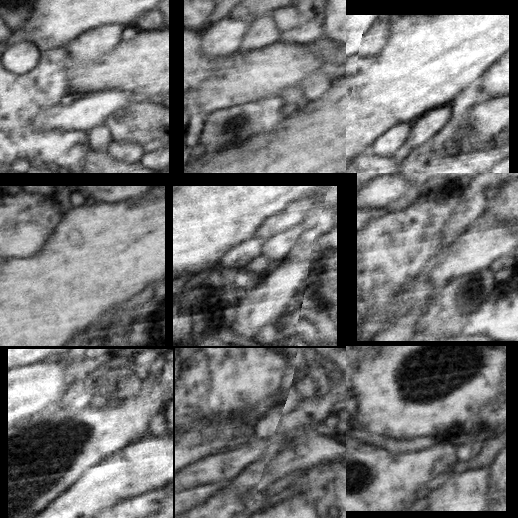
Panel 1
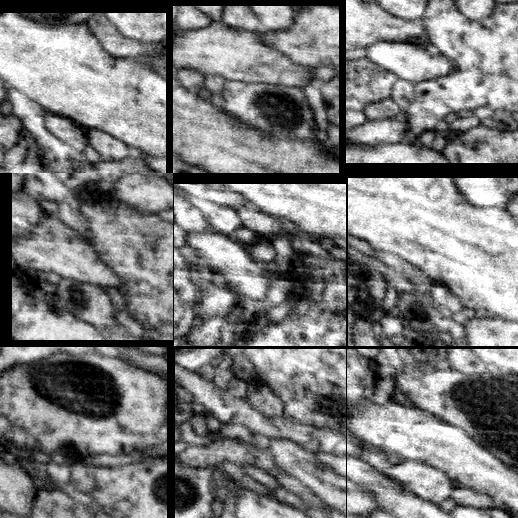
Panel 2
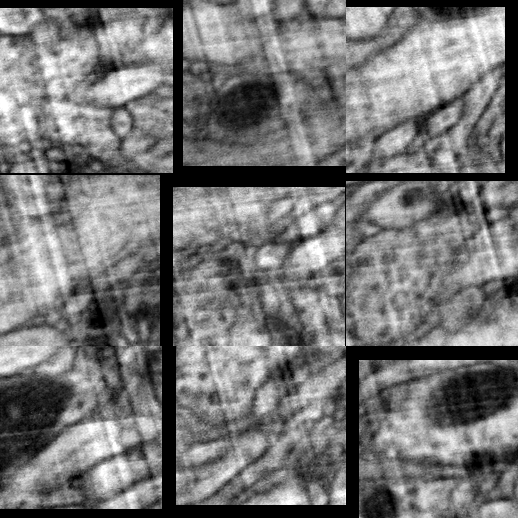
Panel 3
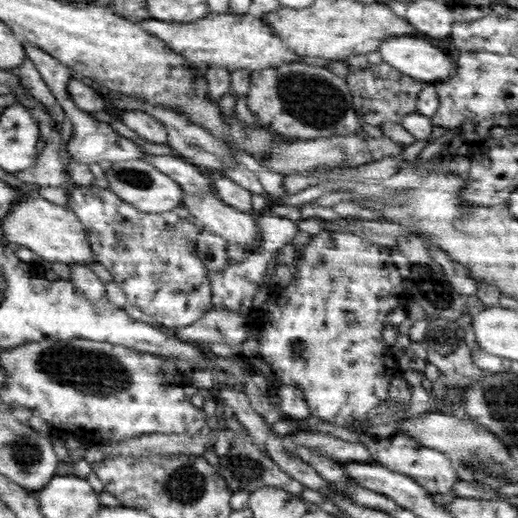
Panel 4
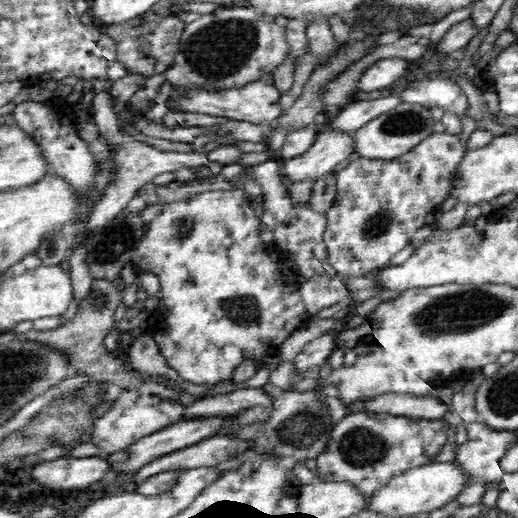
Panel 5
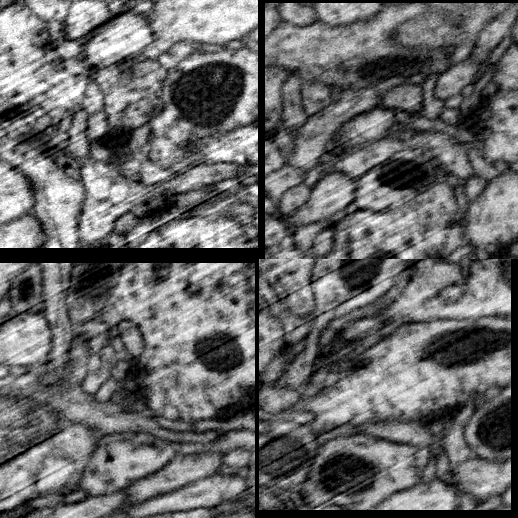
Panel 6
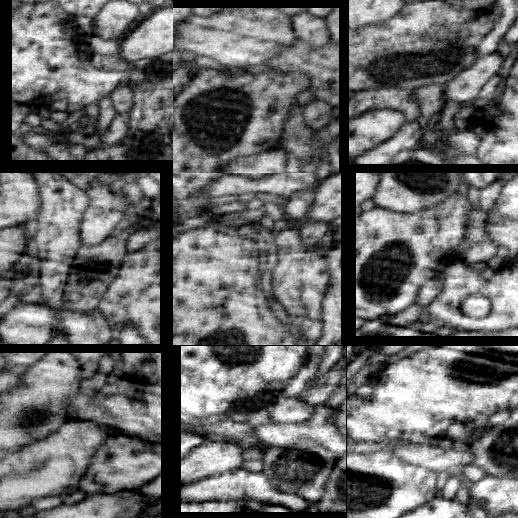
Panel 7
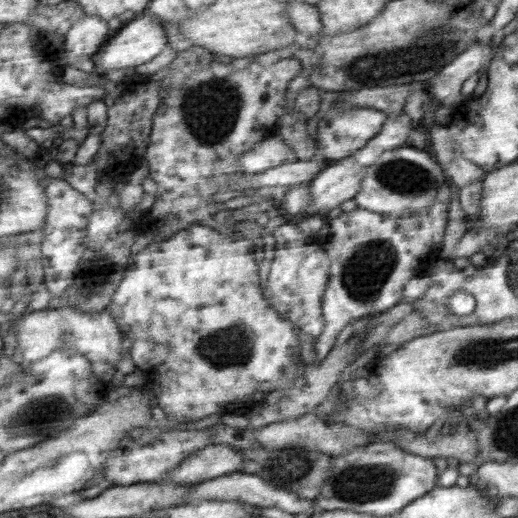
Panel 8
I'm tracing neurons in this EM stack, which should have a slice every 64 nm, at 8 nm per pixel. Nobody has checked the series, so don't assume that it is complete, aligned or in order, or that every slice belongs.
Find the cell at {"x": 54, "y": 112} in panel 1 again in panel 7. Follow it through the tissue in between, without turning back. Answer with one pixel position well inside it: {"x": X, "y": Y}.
{"x": 168, "y": 29}

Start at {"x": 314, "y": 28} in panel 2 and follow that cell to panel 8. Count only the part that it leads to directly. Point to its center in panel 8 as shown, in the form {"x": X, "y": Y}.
{"x": 237, "y": 26}

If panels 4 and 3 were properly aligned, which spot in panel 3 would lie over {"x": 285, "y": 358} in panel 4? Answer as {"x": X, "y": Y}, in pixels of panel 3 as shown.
{"x": 273, "y": 357}

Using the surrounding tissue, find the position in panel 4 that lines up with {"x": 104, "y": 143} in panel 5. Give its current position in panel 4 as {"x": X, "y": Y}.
{"x": 439, "y": 183}

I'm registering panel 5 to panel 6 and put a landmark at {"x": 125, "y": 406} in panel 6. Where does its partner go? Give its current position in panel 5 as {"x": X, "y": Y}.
{"x": 146, "y": 362}

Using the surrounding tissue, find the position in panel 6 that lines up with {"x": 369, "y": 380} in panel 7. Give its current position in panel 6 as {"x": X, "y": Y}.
{"x": 357, "y": 363}

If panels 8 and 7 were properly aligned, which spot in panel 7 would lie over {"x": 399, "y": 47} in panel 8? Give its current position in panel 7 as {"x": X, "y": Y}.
{"x": 419, "y": 49}

